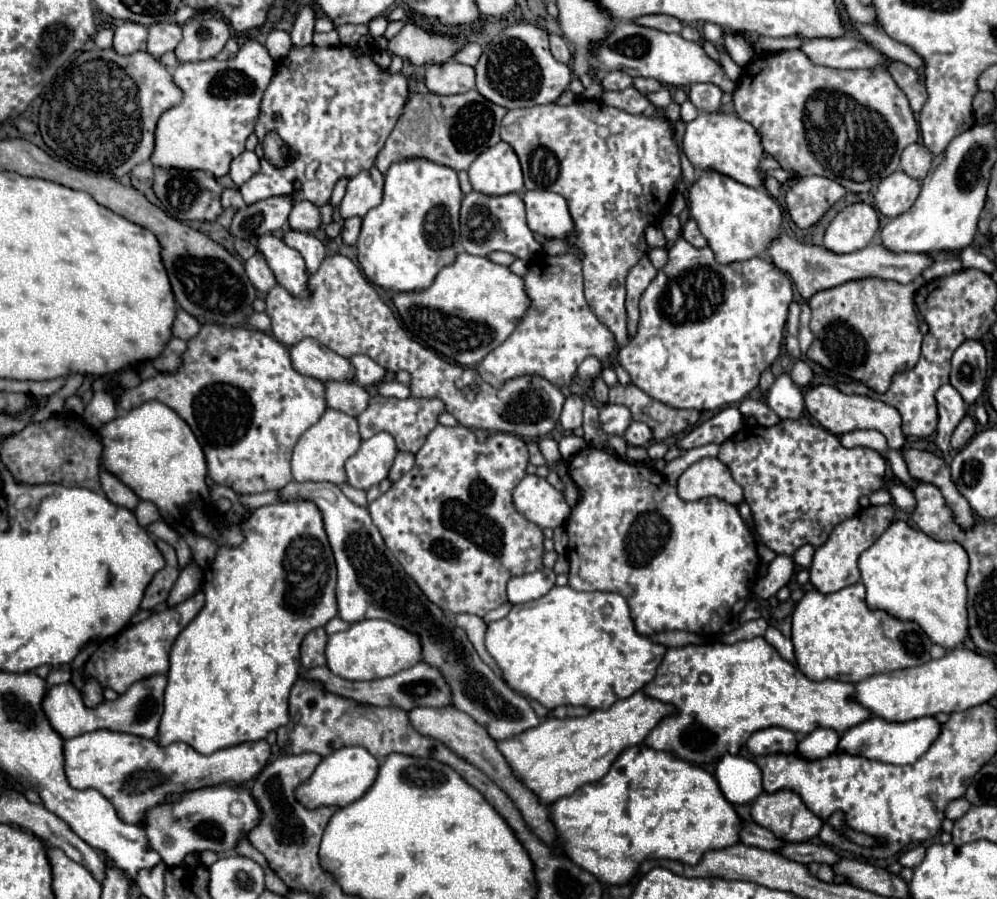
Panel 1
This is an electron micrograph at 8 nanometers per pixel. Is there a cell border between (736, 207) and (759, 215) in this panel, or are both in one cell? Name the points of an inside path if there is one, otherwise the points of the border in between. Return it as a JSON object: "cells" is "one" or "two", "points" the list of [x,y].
{"cells":"one","points":[[751,208]]}

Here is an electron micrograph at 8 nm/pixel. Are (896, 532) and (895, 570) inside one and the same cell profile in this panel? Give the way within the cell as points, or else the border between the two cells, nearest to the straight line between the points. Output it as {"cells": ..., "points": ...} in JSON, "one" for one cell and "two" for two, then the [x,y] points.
{"cells":"one","points":[[896,551]]}

